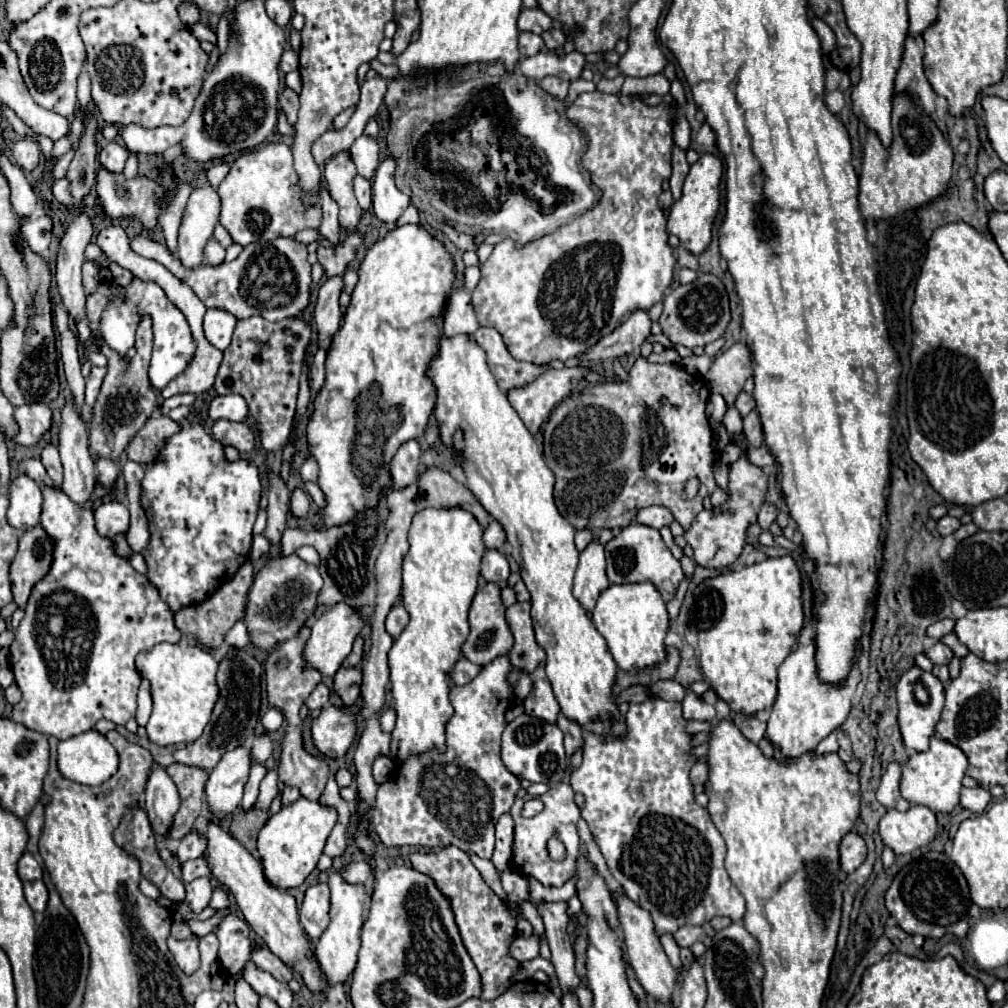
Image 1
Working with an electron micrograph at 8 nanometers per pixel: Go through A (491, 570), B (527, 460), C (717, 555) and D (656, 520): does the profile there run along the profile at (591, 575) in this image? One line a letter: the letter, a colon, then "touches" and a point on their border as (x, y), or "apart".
A: apart
B: touches (573, 586)
C: apart
D: apart

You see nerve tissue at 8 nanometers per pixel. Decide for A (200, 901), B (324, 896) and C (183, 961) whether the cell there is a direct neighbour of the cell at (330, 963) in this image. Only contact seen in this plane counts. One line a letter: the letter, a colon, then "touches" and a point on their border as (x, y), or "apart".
A: apart
B: touches (329, 910)
C: apart

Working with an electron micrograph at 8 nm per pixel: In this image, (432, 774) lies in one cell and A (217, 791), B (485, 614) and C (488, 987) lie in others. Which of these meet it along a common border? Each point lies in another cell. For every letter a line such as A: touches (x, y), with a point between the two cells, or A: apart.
A: apart
B: touches (495, 658)
C: touches (450, 845)

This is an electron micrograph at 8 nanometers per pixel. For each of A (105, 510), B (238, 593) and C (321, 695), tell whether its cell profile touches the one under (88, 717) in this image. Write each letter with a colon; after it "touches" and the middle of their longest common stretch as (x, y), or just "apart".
A: touches (98, 530)
B: touches (177, 626)
C: apart

